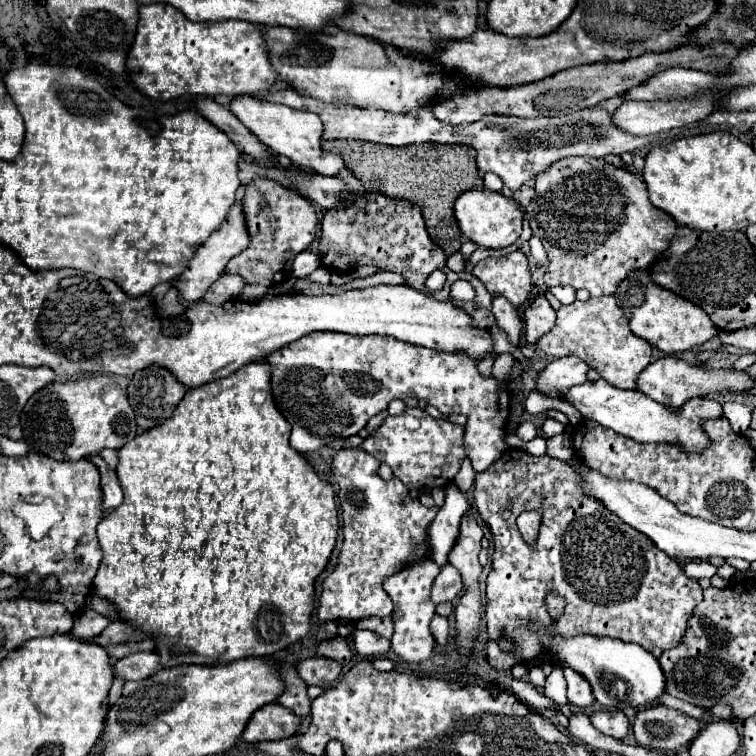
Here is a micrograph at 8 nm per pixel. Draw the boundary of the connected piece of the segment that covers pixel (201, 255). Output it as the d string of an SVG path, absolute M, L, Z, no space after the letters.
M236 203L234 207L230 207L224 223L220 225L220 229L206 239L206 243L196 249L196 255L192 257L192 263L188 263L188 267L180 273L180 277L174 281L174 287L178 289L180 297L188 303L192 301L200 301L202 295L208 291L208 287L222 275L226 263L236 257L238 253L242 253L248 247L248 229L246 229L246 221L244 221L244 213L242 213L242 205Z

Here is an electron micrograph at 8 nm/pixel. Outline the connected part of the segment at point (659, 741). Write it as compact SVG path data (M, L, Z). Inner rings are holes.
M664 705L640 709L632 723L638 745L654 751L678 751L688 747L700 727L698 719Z

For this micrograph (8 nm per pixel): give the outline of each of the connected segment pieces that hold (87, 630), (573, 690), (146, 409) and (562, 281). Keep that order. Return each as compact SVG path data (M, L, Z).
M86 609L84 613L80 613L74 621L74 629L72 629L72 635L76 635L78 639L92 639L96 635L100 635L106 625L110 623L108 617L96 613L94 609Z
M564 669L564 677L568 683L568 701L576 707L586 707L594 703L594 695L592 695L592 687L588 687L588 681L572 671L572 669Z
M154 365L138 371L128 385L128 401L136 413L138 427L148 431L170 419L184 393L184 385L174 375L168 375L168 369Z
M568 157L552 163L548 171L536 175L536 195L526 207L526 217L530 221L532 233L540 237L546 253L548 267L544 275L544 283L552 285L572 285L576 289L586 289L592 297L614 295L618 283L632 269L646 269L648 263L660 255L676 235L676 221L656 209L648 201L646 183L620 167L606 163L604 159L588 159L588 157Z

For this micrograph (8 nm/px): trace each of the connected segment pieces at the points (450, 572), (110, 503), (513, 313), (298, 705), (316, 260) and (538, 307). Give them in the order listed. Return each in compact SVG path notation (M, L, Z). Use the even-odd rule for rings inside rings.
M446 565L442 567L440 575L436 577L434 585L432 585L432 601L438 605L438 603L444 603L444 601L452 601L460 591L462 591L462 577L460 573Z
M94 455L92 463L98 467L98 471L102 475L102 507L104 509L116 509L122 503L122 489L120 489L120 483L118 483L116 471L110 469L108 463L100 455Z
M496 295L492 311L496 315L496 323L508 333L508 339L512 341L512 345L518 345L520 333L522 333L522 319L520 319L520 313L516 311L516 307L512 303L508 303L504 297Z
M280 663L280 675L286 683L286 691L284 695L278 697L278 703L292 709L300 717L308 717L310 715L310 699L306 693L308 685L300 679L296 669L288 663Z
M302 251L296 259L294 259L294 275L296 277L308 277L314 269L320 267L320 257L318 253L312 251Z
M544 295L534 297L534 301L526 307L524 313L524 327L526 327L526 341L536 343L540 335L546 335L546 331L552 331L556 323L556 311L548 303Z

